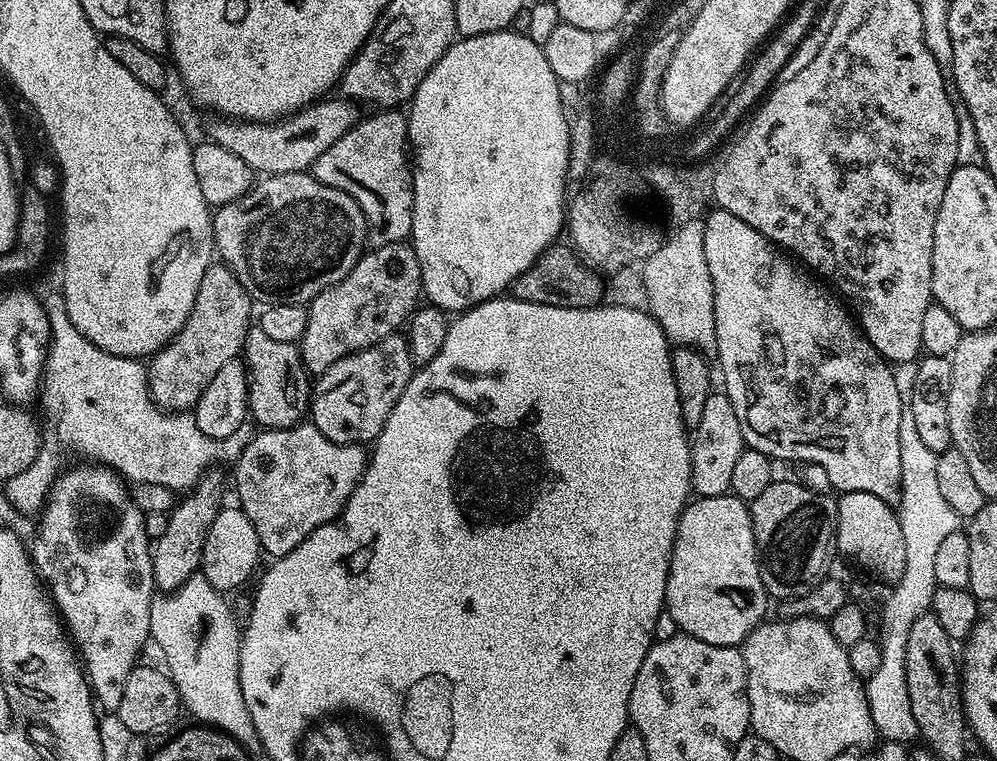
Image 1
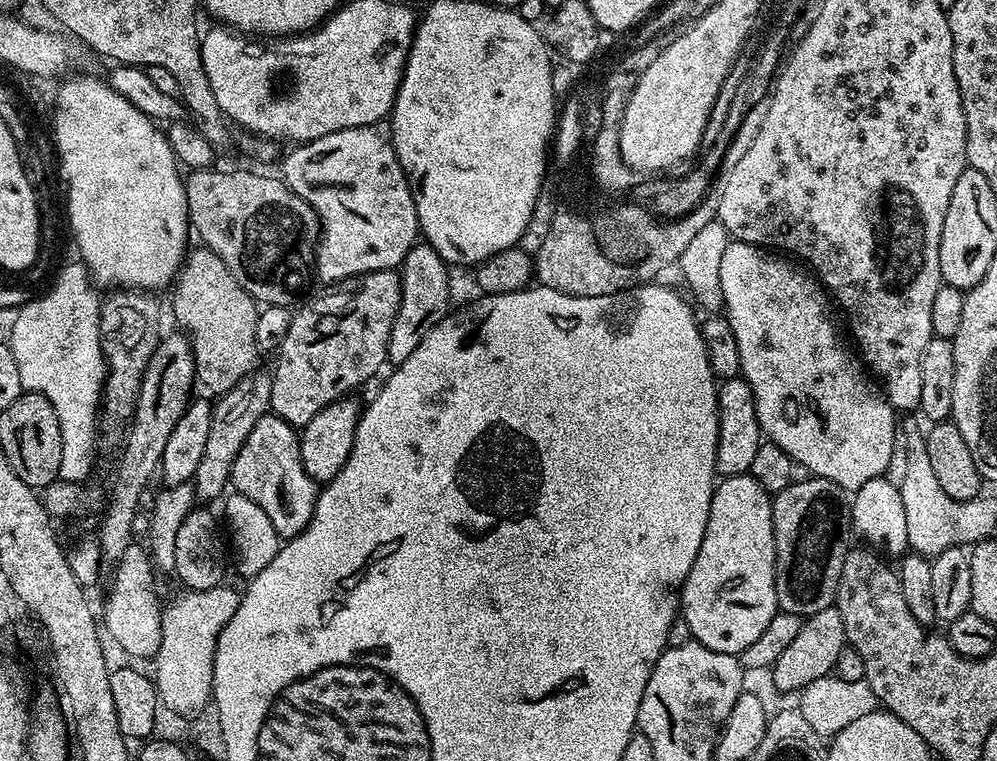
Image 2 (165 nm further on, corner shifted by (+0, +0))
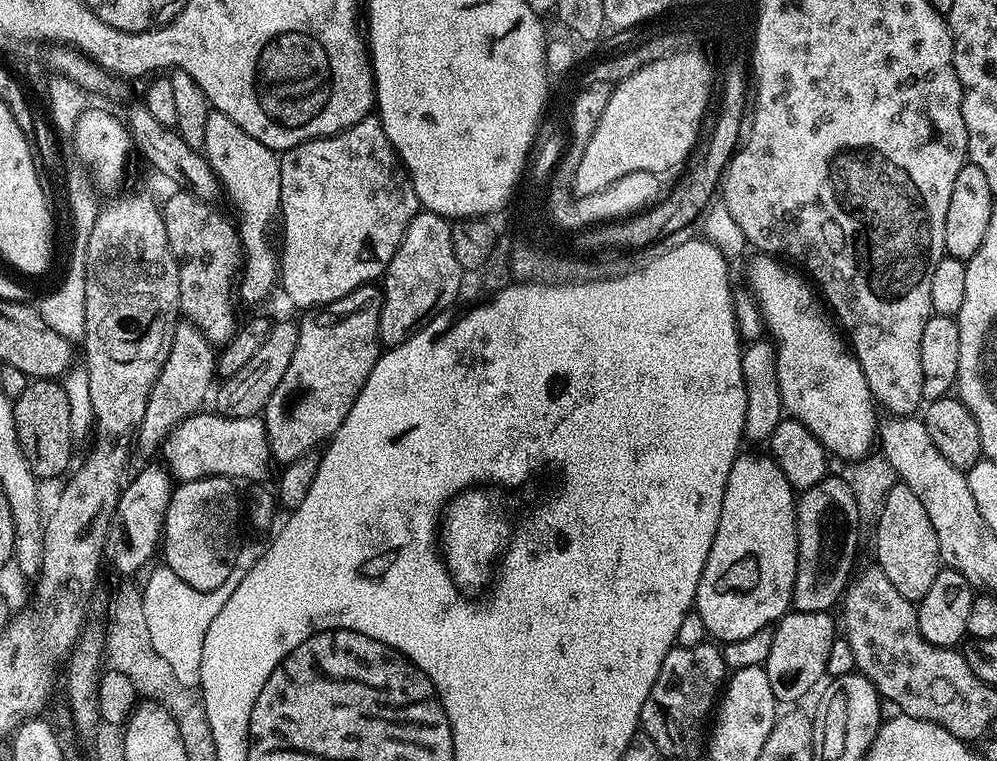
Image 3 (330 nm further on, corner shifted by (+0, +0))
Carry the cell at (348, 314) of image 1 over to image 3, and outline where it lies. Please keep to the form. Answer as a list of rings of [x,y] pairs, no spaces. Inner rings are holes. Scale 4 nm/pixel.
[[[369,282],[334,303],[323,305],[319,310],[305,315],[308,317],[304,321],[299,321],[298,346],[294,350],[294,358],[290,358],[290,366],[286,374],[282,374],[282,382],[278,382],[274,394],[270,394],[270,402],[262,413],[273,461],[286,465],[302,454],[319,449],[342,426],[350,406],[354,406],[358,394],[364,391],[366,378],[370,378],[370,370],[374,370],[376,359],[382,351],[380,311],[383,301],[383,291],[375,283]]]

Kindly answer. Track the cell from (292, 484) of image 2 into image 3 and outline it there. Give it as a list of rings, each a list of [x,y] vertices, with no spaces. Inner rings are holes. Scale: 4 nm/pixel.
[[[200,410],[187,417],[167,436],[162,454],[168,458],[166,466],[177,481],[200,480],[203,476],[226,476],[233,481],[260,482],[273,463],[268,446],[268,431],[260,416],[230,418],[215,411]]]

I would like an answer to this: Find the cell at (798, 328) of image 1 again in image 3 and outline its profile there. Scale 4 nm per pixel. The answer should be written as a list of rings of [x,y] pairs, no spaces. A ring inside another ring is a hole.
[[[756,254],[748,264],[746,281],[746,287],[760,308],[767,335],[776,350],[776,377],[784,411],[791,419],[800,422],[818,440],[825,452],[833,457],[841,456],[847,462],[858,461],[873,451],[878,436],[878,405],[872,398],[862,366],[850,351],[845,337],[836,333],[837,325],[830,319],[821,297],[795,267],[792,269],[787,266],[792,267],[775,255]]]

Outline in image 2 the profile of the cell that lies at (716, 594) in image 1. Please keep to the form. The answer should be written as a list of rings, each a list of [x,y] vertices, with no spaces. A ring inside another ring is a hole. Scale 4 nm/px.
[[[750,474],[742,476],[723,477],[712,489],[712,501],[706,518],[706,530],[702,534],[702,544],[698,546],[698,554],[694,558],[694,564],[690,566],[690,572],[686,574],[684,585],[678,590],[678,612],[686,620],[691,639],[697,640],[702,646],[710,650],[718,650],[722,654],[735,656],[746,650],[750,642],[758,639],[758,634],[770,626],[770,618],[774,618],[778,611],[776,603],[776,547],[774,546],[774,526],[772,525],[772,496]]]

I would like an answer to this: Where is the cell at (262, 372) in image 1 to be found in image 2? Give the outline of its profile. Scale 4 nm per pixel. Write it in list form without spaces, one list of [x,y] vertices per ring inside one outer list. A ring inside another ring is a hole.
[[[203,246],[193,247],[187,253],[175,288],[172,312],[178,323],[189,328],[197,381],[215,394],[230,391],[253,371],[252,359],[258,356],[254,334],[258,322],[257,301],[236,281],[234,274],[230,274],[222,258]]]

